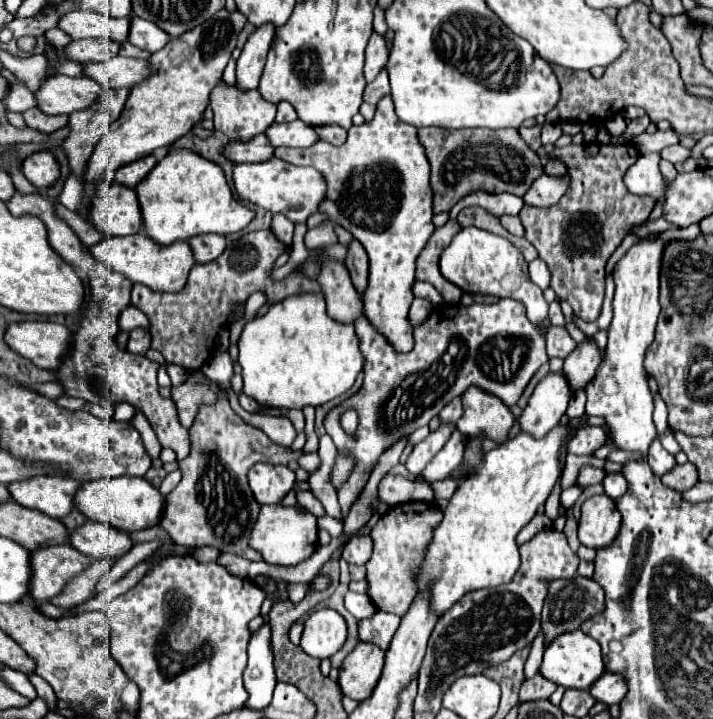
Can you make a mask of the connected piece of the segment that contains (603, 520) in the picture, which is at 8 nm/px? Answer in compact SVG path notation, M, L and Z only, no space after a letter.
M602 494L592 496L582 504L578 538L584 546L604 548L604 544L612 544L618 528L620 528L620 512L612 498Z

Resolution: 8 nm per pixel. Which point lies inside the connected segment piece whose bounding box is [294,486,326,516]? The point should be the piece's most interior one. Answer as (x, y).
(305, 497)

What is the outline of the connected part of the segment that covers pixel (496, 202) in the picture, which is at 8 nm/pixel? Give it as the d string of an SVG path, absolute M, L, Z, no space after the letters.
M474 192L470 196L466 196L464 200L460 200L456 206L450 210L449 220L455 219L460 210L464 206L482 206L484 210L488 210L490 214L494 214L496 218L504 216L504 214L512 214L518 216L520 210L524 208L524 200L514 196L514 194L486 194L486 192Z

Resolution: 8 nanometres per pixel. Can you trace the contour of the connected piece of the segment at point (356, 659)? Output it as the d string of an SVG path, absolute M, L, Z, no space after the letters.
M358 642L338 668L338 682L348 698L364 700L372 694L384 666L384 652L370 642Z

